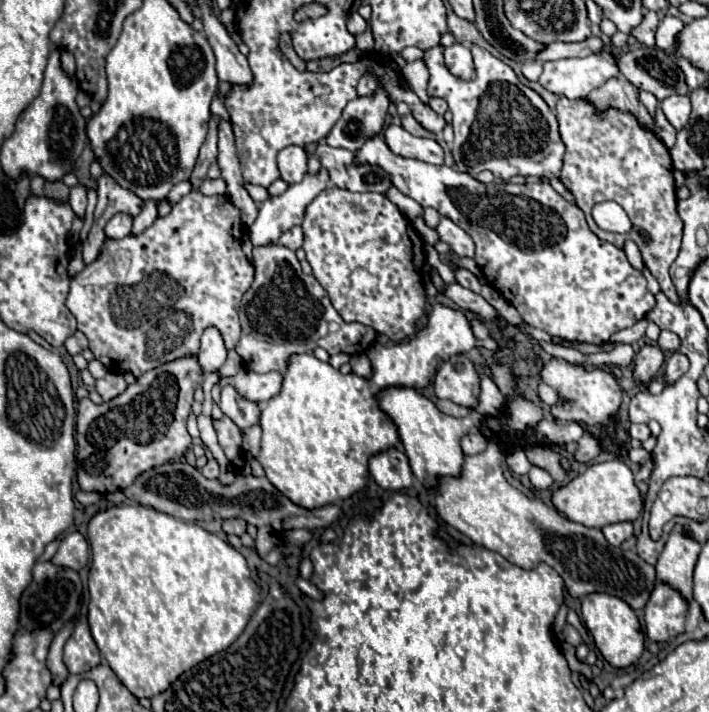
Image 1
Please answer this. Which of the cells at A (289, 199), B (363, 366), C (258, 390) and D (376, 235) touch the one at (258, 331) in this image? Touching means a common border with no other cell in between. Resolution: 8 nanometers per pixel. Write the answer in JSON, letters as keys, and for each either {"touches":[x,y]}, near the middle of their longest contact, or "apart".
{"A":{"touches":[265,245]},"B":{"touches":[357,353]},"C":{"touches":[262,372]},"D":{"touches":[336,309]}}

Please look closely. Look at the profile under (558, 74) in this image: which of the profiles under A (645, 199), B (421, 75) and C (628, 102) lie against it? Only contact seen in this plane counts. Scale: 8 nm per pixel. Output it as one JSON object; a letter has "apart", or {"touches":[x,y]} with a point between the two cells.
{"A":{"touches":[571,98]},"B":"apart","C":{"touches":[601,84]}}

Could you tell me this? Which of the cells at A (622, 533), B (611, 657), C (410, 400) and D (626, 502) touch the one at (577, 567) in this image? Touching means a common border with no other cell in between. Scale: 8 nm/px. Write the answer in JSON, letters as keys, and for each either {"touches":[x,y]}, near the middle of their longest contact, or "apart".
{"A":{"touches":[607,540]},"B":{"touches":[613,596]},"C":{"touches":[447,476]},"D":{"touches":[573,520]}}

